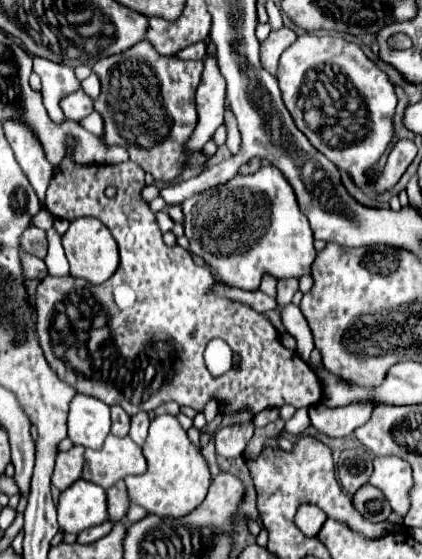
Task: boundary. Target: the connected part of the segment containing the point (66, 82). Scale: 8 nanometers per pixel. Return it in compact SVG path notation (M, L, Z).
M33 58L33 72L41 76L43 88L43 104L47 108L47 114L51 120L61 122L65 118L61 110L61 100L69 96L71 92L77 92L81 88L81 82L75 78L73 68L67 68L65 64L55 64L43 58Z

